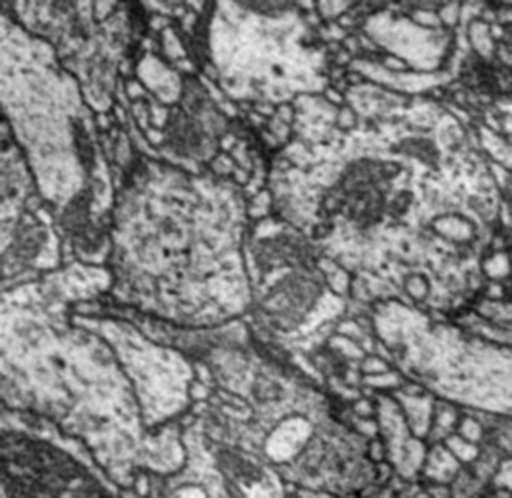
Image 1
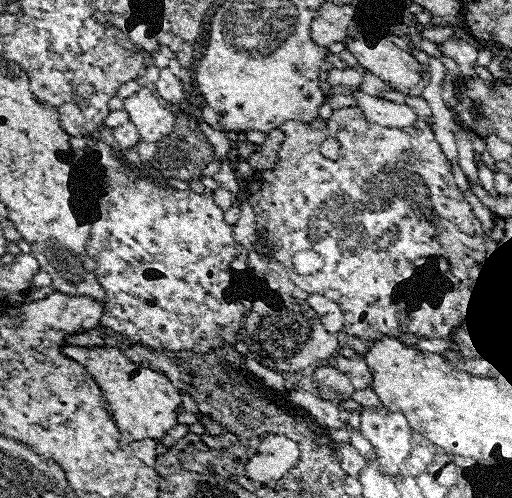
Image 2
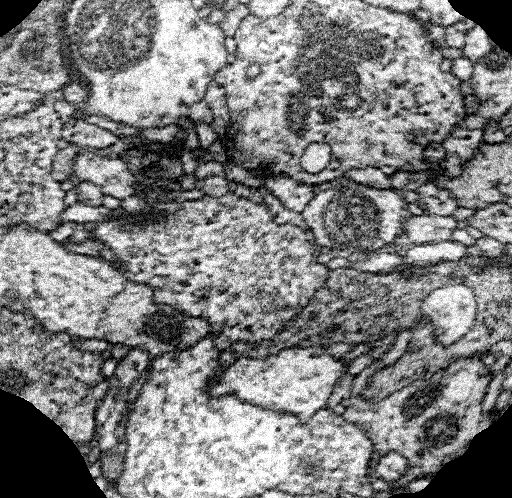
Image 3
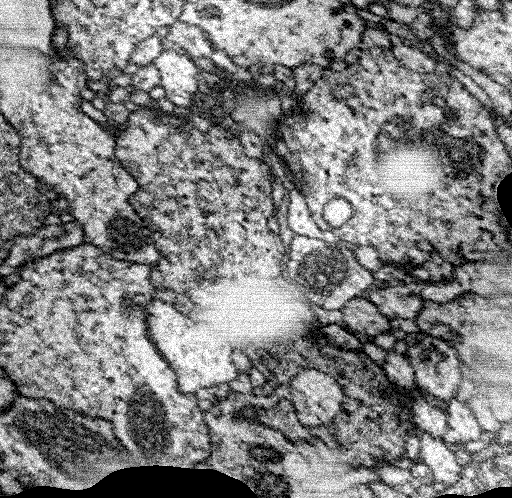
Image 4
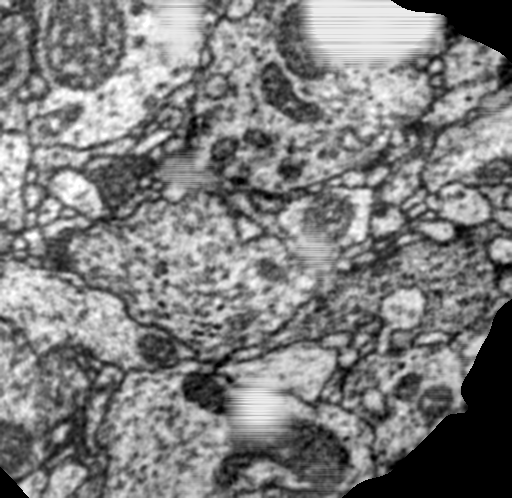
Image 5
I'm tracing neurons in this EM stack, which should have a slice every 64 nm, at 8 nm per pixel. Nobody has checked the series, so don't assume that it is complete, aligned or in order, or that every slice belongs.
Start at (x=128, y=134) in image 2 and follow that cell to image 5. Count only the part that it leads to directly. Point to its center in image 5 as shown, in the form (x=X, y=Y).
(x=49, y=210)

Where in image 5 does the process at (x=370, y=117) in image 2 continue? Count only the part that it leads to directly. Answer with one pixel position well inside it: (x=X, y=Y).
(x=238, y=8)

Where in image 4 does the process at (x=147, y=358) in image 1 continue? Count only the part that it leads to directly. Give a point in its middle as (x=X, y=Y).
(x=196, y=352)

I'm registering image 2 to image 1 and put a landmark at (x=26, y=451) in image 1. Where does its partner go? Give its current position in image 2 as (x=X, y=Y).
(x=1, y=462)

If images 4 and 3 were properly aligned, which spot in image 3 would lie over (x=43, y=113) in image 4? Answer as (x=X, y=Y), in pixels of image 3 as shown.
(x=33, y=279)

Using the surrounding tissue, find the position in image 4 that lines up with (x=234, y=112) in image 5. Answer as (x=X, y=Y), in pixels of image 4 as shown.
(x=335, y=132)

